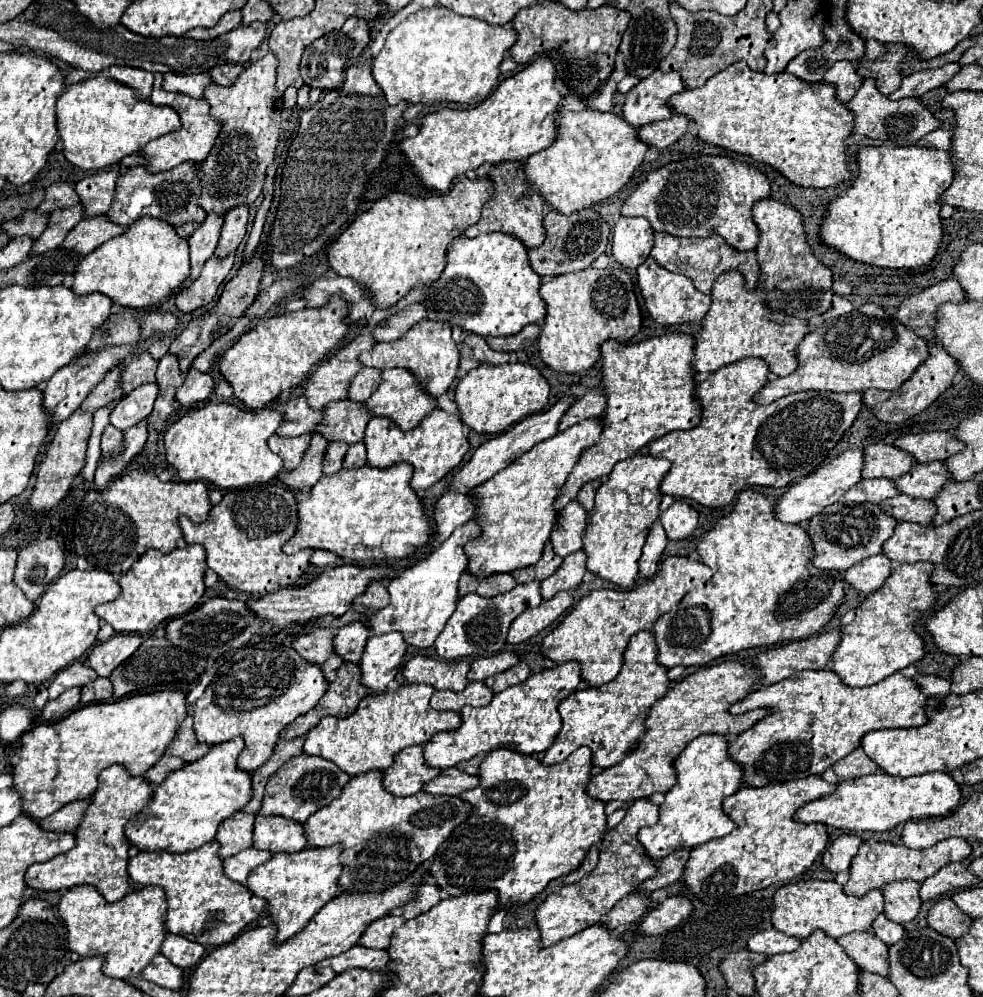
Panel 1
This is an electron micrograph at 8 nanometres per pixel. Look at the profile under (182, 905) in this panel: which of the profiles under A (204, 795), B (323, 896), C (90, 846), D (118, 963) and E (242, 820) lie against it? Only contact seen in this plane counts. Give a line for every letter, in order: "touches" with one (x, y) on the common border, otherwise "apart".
A: touches (177, 852)
B: touches (258, 896)
C: touches (128, 874)
D: touches (166, 903)
E: touches (219, 848)

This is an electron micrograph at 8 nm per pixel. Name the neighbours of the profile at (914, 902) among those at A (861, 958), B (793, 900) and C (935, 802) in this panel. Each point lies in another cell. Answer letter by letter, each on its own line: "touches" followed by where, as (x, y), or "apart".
A: apart
B: touches (884, 902)
C: apart

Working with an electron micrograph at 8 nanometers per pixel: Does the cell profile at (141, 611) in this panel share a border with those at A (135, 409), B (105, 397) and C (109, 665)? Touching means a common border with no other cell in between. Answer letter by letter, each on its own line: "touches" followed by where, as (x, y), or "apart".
A: apart
B: apart
C: touches (130, 633)

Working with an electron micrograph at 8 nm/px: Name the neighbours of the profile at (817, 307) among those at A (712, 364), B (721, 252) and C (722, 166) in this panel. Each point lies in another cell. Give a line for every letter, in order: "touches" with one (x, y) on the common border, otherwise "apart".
A: touches (776, 308)
B: touches (759, 266)
C: touches (755, 221)

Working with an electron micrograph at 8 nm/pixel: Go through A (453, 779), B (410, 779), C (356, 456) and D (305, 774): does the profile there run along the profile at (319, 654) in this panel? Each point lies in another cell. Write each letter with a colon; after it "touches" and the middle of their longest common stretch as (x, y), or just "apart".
A: apart
B: apart
C: apart
D: apart

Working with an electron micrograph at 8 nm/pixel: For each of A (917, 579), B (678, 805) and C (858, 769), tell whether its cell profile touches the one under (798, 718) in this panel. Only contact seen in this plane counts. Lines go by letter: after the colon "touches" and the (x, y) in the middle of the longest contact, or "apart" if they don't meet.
A: touches (859, 686)
B: touches (737, 760)
C: touches (845, 756)

